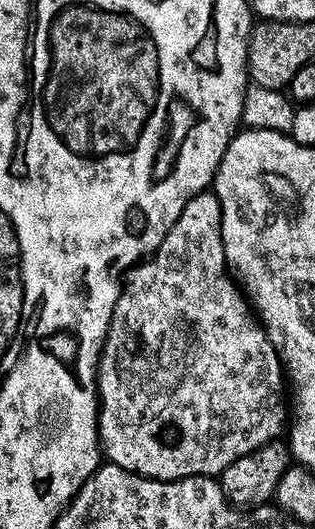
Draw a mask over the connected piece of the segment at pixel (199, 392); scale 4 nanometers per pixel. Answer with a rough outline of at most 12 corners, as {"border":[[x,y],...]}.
{"border":[[215,190],[127,272],[103,458],[219,476],[290,419]]}

